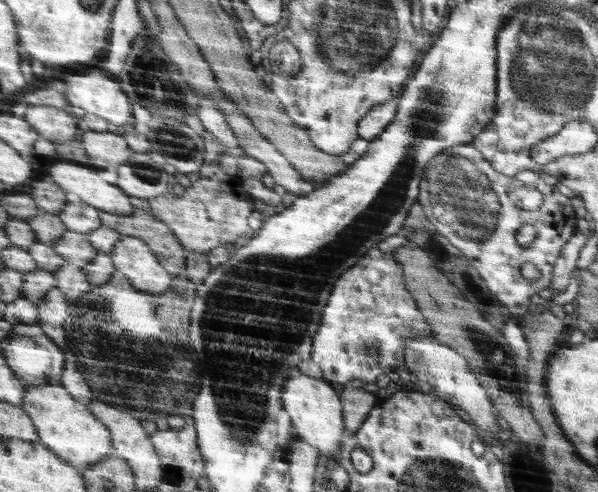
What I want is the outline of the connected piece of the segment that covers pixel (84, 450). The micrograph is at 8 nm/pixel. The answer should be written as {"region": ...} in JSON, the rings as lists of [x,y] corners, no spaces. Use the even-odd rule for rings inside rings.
{"region":[[[62,384],[31,386],[25,392],[25,402],[19,406],[34,416],[33,423],[38,424],[37,432],[40,434],[38,442],[69,461],[80,472],[111,454],[110,430],[92,414],[88,406],[70,396]]]}

